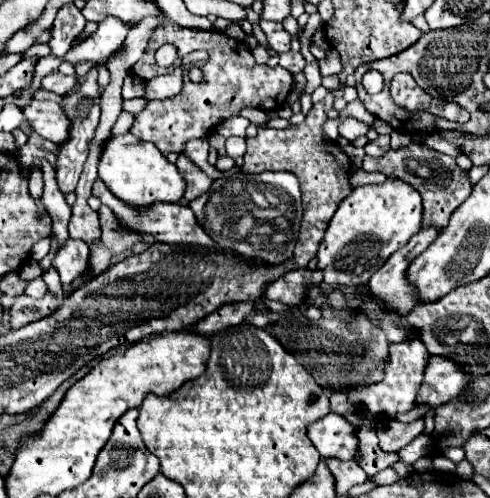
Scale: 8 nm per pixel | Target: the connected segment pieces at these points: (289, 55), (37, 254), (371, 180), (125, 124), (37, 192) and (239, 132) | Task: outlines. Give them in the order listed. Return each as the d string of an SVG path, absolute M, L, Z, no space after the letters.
M290 50L279 54L279 65L294 75L303 71L306 66L306 60L300 52L293 52Z
M44 238L44 240L38 240L34 246L32 246L32 250L30 250L30 256L32 256L32 260L36 260L36 262L40 262L48 252L50 252L50 238Z
M354 168L354 170L350 172L350 184L352 184L354 188L358 188L358 186L362 186L362 184L382 184L384 180L386 180L384 174L366 172L366 170L362 170L362 168Z
M122 111L122 114L116 120L116 124L114 124L114 128L112 128L112 132L114 134L126 134L132 128L132 124L134 124L134 116L126 111Z
M31 166L31 173L29 176L29 192L31 196L38 199L43 194L44 181L41 171Z
M235 116L224 121L216 128L216 131L221 134L225 139L230 136L246 137L246 129L249 126L249 120Z

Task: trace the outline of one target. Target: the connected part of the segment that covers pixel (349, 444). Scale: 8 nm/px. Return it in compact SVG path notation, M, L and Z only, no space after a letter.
M334 412L320 418L316 424L310 424L308 438L312 440L314 448L320 452L322 458L352 460L358 450L354 426Z

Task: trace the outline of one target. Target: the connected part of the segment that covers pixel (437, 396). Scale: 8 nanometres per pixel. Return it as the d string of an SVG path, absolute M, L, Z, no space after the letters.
M432 356L424 370L424 380L416 396L416 406L426 404L428 408L436 408L440 404L446 404L452 396L456 396L456 392L462 392L466 382L468 376L464 376L464 372L456 368L456 364L440 356Z

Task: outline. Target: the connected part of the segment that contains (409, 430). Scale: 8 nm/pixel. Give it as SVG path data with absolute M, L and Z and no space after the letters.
M416 420L410 424L402 422L380 422L376 424L378 434L378 446L384 452L396 452L410 444L424 428L424 420Z

